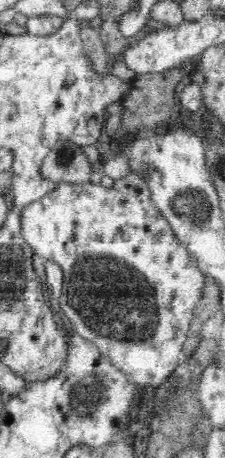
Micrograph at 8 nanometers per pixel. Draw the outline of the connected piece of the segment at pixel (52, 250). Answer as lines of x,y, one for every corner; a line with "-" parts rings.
130,172
126,177
116,180
112,188
106,188
100,184
60,183
52,192
45,194
38,201
31,202
19,210
21,235
24,242
30,246
33,254
38,254
47,261
54,261
64,271
64,284
59,305
70,320
70,328
73,334
85,338
90,344
105,355
111,366
122,372
128,380
138,388
150,387
157,389
164,384
183,358
182,345
188,337
188,327
195,317
197,305
201,302
202,292
205,288
205,274
198,266
196,259
175,239
175,233
171,226
159,215
158,209
150,202
150,193
144,181
138,175

